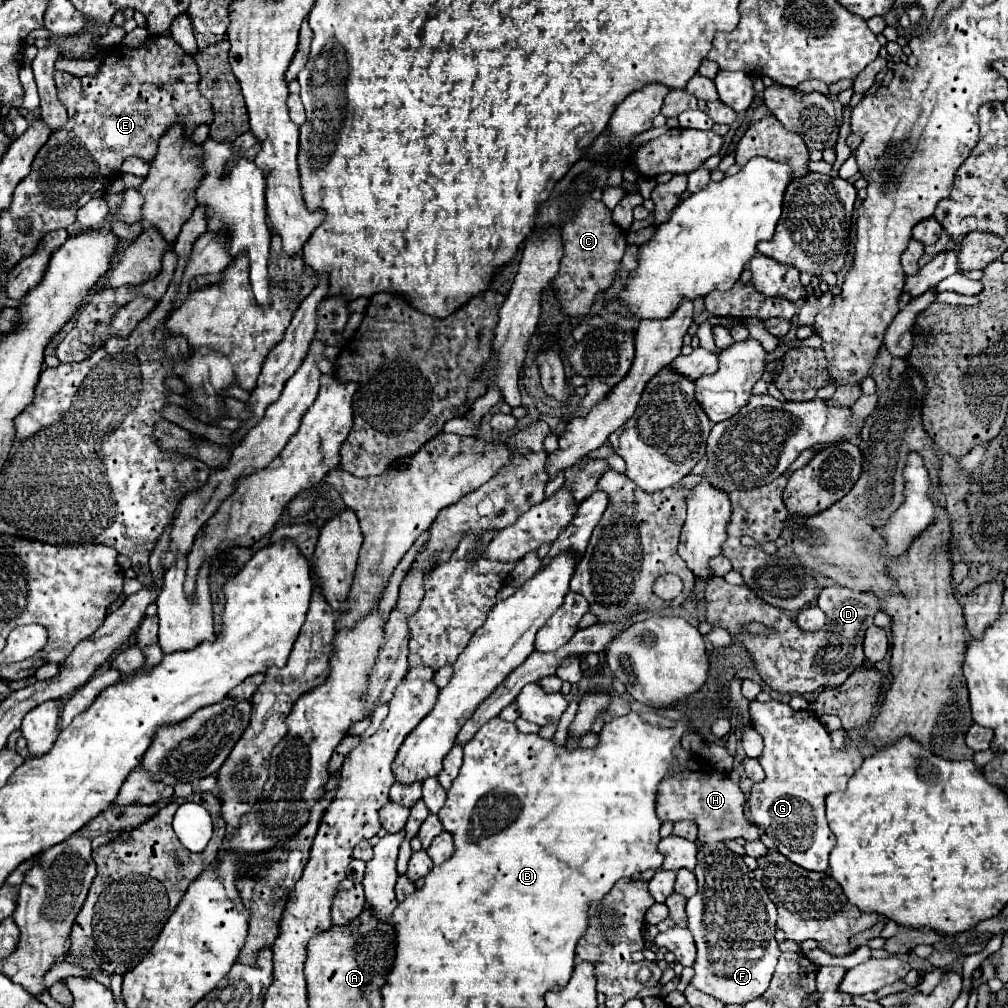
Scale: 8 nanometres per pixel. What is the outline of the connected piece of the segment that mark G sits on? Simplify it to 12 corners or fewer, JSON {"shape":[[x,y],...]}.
{"shape":[[751,702],[765,780],[749,820],[801,868],[827,872],[825,796],[859,744],[785,702]]}

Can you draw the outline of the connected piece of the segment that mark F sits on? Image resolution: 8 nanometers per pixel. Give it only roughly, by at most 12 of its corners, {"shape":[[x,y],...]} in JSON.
{"shape":[[725,844],[697,854],[691,984],[759,998],[781,954],[775,904]]}

